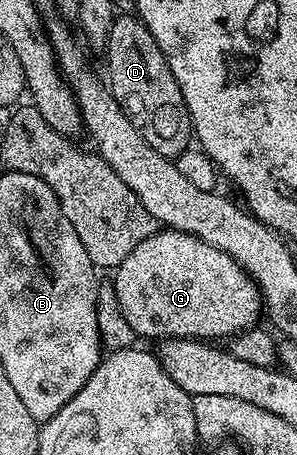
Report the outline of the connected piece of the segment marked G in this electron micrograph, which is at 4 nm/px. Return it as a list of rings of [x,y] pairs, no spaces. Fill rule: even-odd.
[[[162,228],[154,231],[150,237],[144,237],[135,251],[123,259],[111,277],[119,306],[136,336],[157,337],[156,339],[176,339],[192,337],[194,339],[232,339],[245,330],[254,328],[263,317],[261,290],[253,278],[238,261],[227,255],[219,247],[211,247],[203,239],[189,233],[180,233],[178,229]]]

